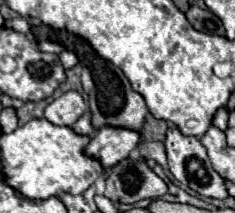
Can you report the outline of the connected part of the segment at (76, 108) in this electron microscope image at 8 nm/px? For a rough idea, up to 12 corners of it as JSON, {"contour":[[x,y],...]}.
{"contour":[[70,90],[46,106],[44,118],[72,126],[88,110]]}

